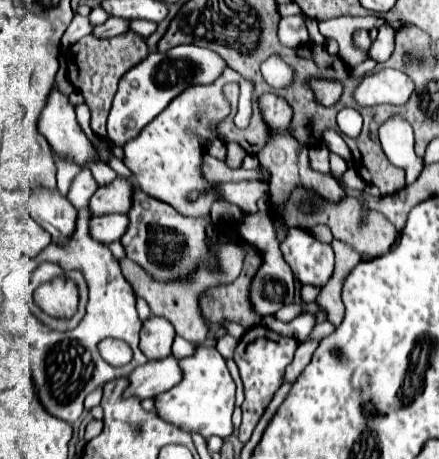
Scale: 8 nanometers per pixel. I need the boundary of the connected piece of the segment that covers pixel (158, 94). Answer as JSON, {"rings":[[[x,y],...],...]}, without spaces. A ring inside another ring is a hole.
{"rings":[[[178,45],[166,53],[150,53],[144,61],[140,61],[140,65],[124,73],[120,79],[118,93],[108,115],[108,143],[122,147],[134,139],[160,111],[164,111],[164,107],[186,87],[212,83],[222,75],[224,67],[226,63],[216,53],[196,45]]]}

